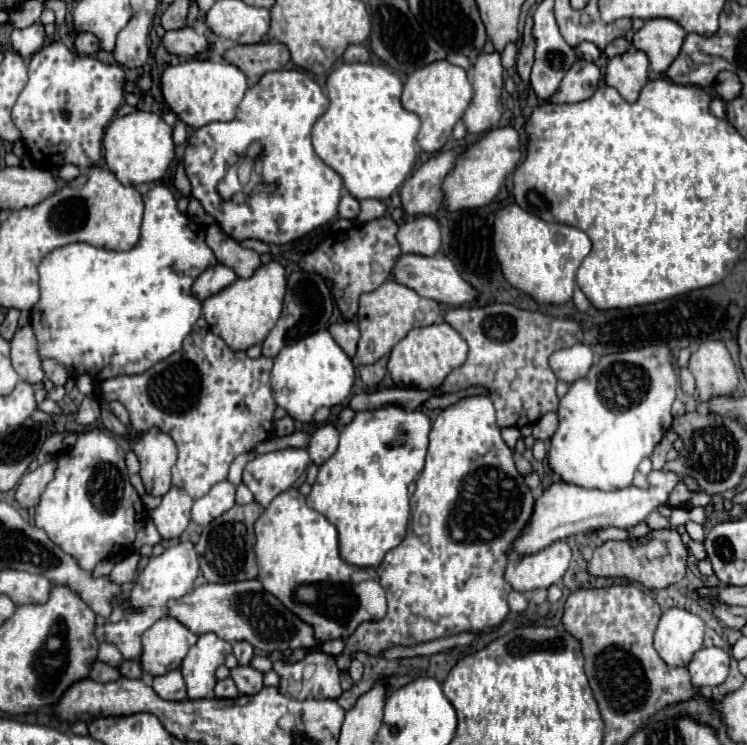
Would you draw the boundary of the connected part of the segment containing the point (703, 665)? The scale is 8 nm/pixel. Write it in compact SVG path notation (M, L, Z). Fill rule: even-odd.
M704 647L692 657L686 669L694 687L720 685L730 671L730 653L720 647Z

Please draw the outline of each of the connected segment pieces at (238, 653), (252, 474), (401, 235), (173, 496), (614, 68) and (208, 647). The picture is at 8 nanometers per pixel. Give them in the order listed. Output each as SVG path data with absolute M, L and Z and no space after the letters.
M240 641L240 643L234 643L234 657L238 659L238 665L250 665L252 657L254 657L254 649L250 643L246 641Z
M286 447L254 457L244 467L244 485L264 507L282 491L290 489L311 463L306 449Z
M430 216L411 218L398 231L398 243L402 247L402 253L432 257L440 249L441 241L438 221Z
M172 487L162 497L162 503L152 511L152 523L156 525L158 533L164 539L178 539L190 523L192 505L194 505L194 499L188 497L184 489Z
M626 51L616 55L606 65L604 81L614 87L626 101L636 101L640 89L648 81L648 57L640 51Z
M214 633L200 635L198 643L188 651L180 667L188 687L188 699L204 699L212 695L212 689L216 685L214 671L224 663L230 651L232 645Z

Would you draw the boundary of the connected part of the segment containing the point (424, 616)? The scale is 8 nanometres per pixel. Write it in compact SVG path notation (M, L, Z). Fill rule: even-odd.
M466 397L456 405L442 409L432 423L426 465L416 479L416 491L410 499L410 529L416 537L404 537L402 543L388 551L378 567L380 585L386 589L388 613L374 623L362 623L354 635L346 639L352 653L364 651L380 655L394 645L418 645L438 637L456 635L474 629L498 627L508 615L508 593L512 587L504 579L506 551L528 523L534 497L514 465L514 451L504 443L502 429L496 425L496 411L490 397Z

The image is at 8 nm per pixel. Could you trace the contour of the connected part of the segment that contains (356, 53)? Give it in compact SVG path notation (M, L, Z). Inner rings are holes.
M350 45L346 53L342 55L346 63L356 63L356 61L370 61L370 51L364 45Z

